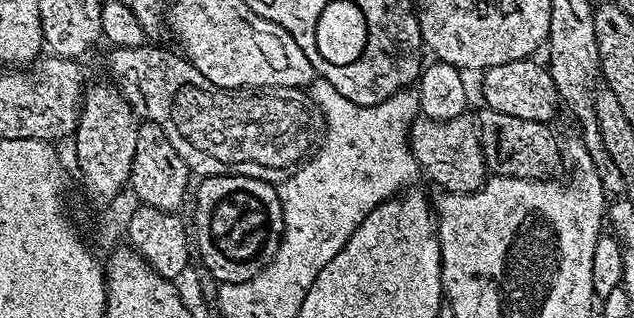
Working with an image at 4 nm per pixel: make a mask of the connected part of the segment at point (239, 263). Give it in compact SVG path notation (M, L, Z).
M208 175L200 183L203 184L195 191L195 227L193 223L193 243L197 248L197 259L203 262L203 264L201 264L202 270L208 271L220 284L244 283L253 277L257 277L257 273L261 273L261 269L263 267L268 267L273 261L273 257L279 248L279 243L283 240L283 210L281 209L281 201L279 200L279 192L276 184L266 183L260 179L254 179L253 177L241 177L240 175Z

